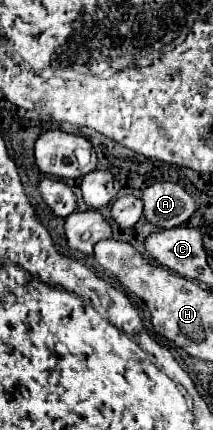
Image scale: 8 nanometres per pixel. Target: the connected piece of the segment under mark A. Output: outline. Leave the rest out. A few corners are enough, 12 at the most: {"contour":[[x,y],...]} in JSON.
{"contour":[[177,183],[143,191],[145,219],[159,229],[185,225],[197,209]]}

